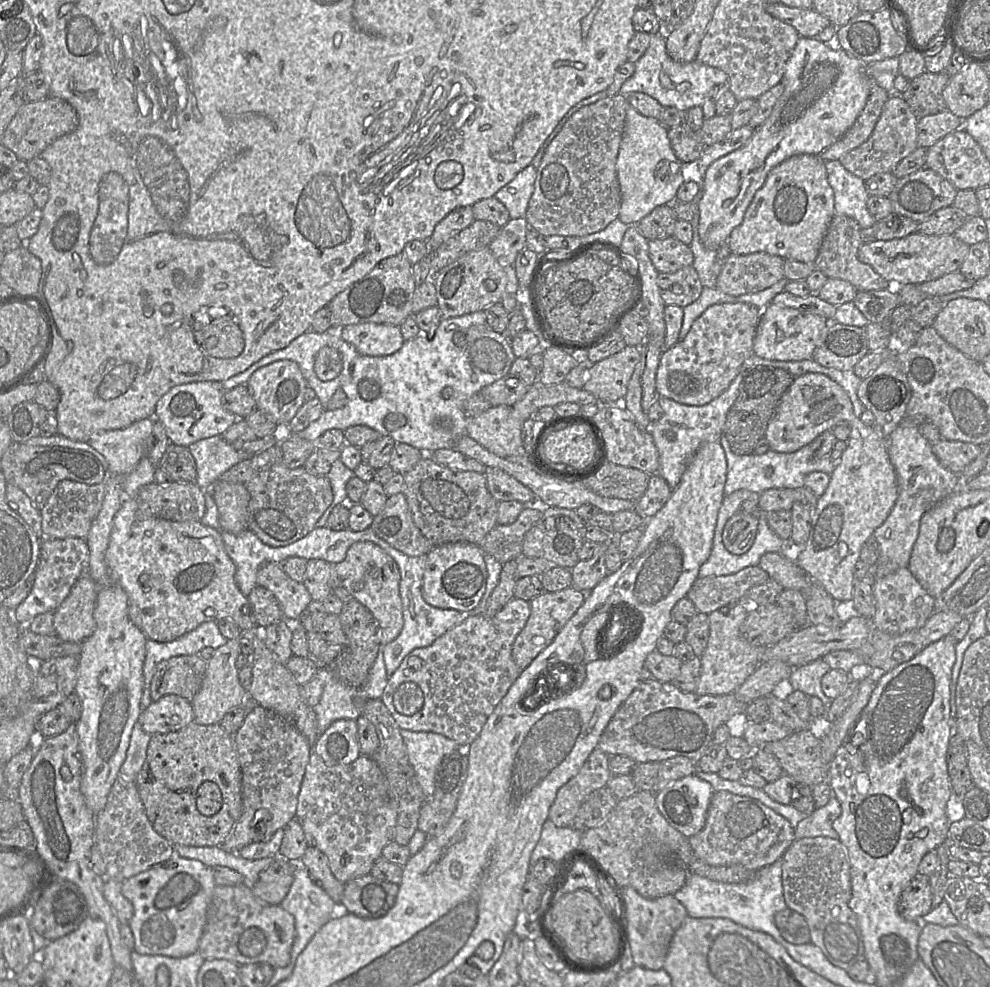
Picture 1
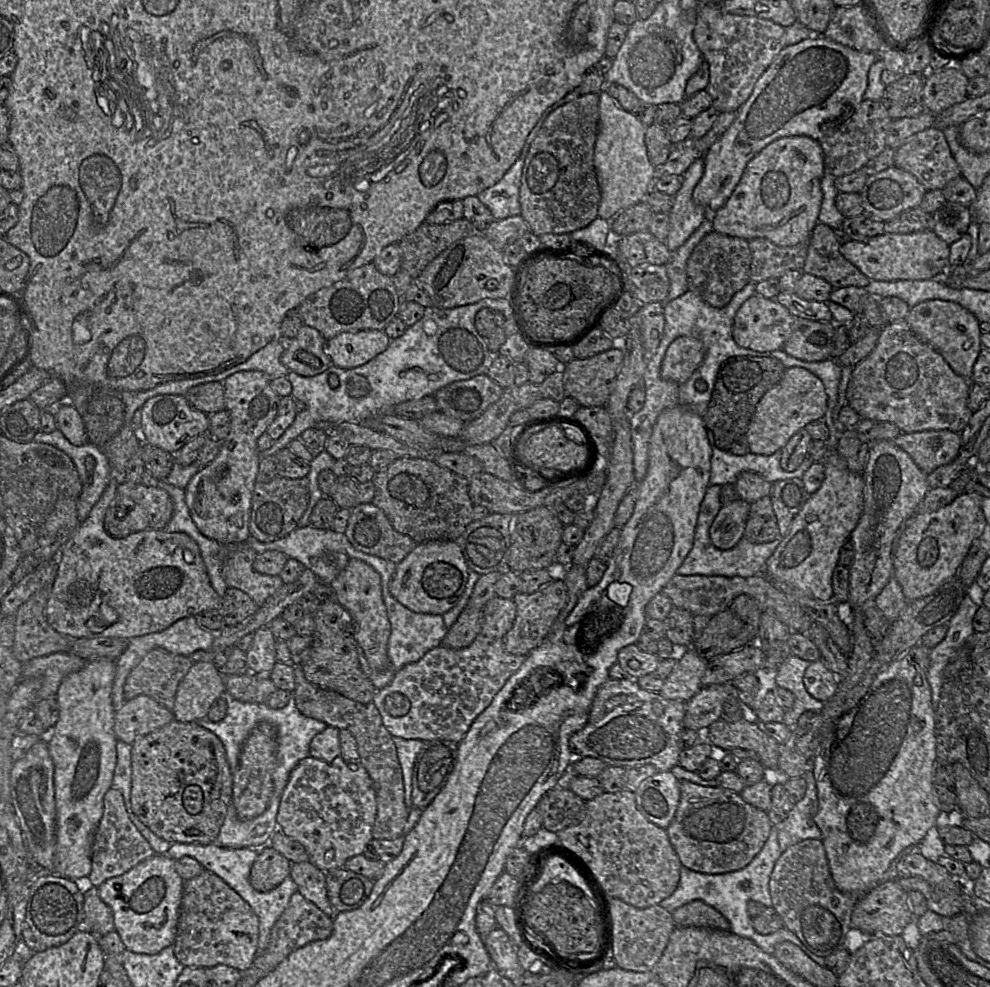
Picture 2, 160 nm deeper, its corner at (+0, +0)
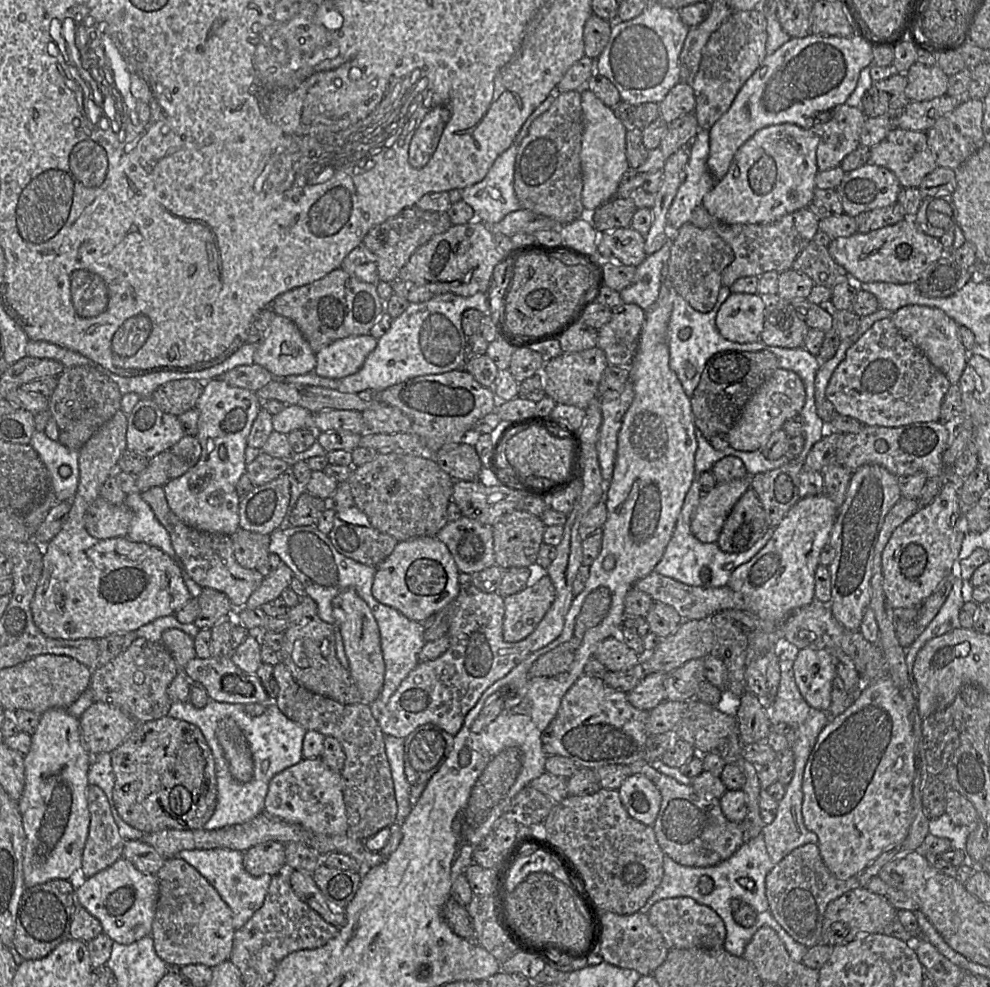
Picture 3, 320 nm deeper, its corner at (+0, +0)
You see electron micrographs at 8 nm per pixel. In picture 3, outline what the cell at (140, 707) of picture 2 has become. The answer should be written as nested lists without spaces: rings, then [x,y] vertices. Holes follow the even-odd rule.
[[[106,702],[92,703],[80,716],[81,741],[91,754],[110,753],[137,727],[138,722]]]

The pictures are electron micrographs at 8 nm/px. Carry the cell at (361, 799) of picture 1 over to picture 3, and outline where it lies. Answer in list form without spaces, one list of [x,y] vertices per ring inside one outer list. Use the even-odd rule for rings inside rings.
[[[321,758],[302,759],[284,769],[270,781],[264,811],[286,822],[298,824],[312,832],[326,835],[348,833],[341,773],[330,769]]]

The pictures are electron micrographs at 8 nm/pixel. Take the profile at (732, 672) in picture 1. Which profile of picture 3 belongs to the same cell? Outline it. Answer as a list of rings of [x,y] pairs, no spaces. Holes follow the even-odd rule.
[[[661,672],[647,674],[633,690],[626,693],[629,703],[639,710],[650,711],[664,702],[666,674]]]

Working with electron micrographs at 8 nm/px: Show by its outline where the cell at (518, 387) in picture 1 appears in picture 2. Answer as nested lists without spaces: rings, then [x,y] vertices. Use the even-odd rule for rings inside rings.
[[[483,374],[442,387],[434,399],[439,412],[468,423],[498,401],[503,392],[503,387]]]

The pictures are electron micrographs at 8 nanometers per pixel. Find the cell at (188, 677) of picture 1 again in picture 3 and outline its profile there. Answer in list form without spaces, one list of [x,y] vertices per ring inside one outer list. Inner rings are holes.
[[[140,637],[114,659],[93,669],[89,688],[95,702],[111,704],[138,723],[151,721],[167,716],[172,703],[167,690],[179,671],[163,644]]]

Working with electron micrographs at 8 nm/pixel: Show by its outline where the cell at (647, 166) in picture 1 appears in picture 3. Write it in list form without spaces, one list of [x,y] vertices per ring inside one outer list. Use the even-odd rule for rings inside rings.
[[[588,89],[581,91],[581,106],[584,121],[580,150],[582,204],[587,212],[592,212],[616,196],[621,178],[630,168],[626,157],[627,127]]]

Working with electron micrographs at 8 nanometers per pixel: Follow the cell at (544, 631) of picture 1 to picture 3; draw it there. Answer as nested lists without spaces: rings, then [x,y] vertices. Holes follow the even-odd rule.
[[[548,576],[535,577],[522,591],[504,597],[502,627],[506,642],[518,642],[529,636],[543,619],[556,596]]]

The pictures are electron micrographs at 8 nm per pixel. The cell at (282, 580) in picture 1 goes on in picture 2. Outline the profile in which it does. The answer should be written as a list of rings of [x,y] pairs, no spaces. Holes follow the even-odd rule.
[[[246,541],[224,544],[228,555],[222,563],[221,575],[228,588],[236,588],[246,593],[259,606],[272,596],[284,582],[279,576],[256,572],[253,562],[258,553]]]

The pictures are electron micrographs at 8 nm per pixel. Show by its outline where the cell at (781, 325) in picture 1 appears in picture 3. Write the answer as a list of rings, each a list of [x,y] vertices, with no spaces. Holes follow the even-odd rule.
[[[731,293],[717,312],[717,330],[732,342],[758,342],[764,326],[765,307],[765,301],[758,294]]]

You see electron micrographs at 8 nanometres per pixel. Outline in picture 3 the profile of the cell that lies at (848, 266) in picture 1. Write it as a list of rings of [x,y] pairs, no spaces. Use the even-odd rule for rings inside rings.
[[[813,241],[796,257],[792,270],[806,274],[815,286],[832,289],[843,281],[848,281],[853,287],[860,287],[862,284],[853,280],[848,272],[833,260],[827,247]]]

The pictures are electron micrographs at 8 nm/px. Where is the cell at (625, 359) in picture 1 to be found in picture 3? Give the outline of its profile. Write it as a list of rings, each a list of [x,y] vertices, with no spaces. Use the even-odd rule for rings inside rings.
[[[598,347],[573,353],[562,352],[559,356],[545,361],[540,372],[546,396],[551,397],[557,403],[586,409],[597,396],[598,385],[608,365],[604,351]]]

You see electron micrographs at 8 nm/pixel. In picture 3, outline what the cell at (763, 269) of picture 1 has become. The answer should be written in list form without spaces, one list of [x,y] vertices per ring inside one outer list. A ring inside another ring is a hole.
[[[686,223],[675,233],[668,260],[668,278],[675,292],[693,309],[707,313],[717,302],[722,287],[722,272],[734,259],[735,255],[731,247],[713,230]]]

